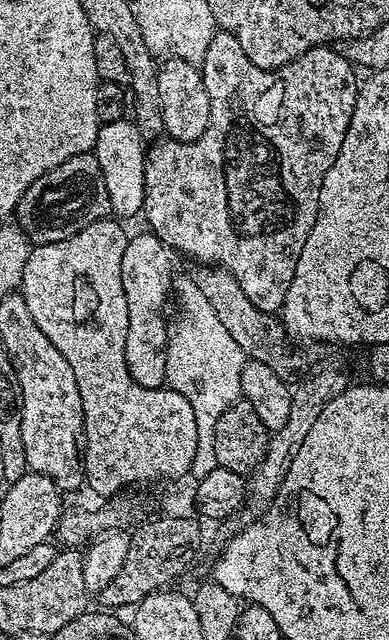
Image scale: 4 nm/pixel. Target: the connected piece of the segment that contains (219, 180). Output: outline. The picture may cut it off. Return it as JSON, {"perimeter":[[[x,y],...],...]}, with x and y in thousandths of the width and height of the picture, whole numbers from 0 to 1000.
{"perimeter":[[[563,50],[548,58],[542,69],[532,69],[532,81],[522,88],[522,94],[512,98],[512,108],[517,111],[522,131],[532,138],[532,150],[542,156],[542,188],[532,194],[532,206],[522,206],[522,213],[512,213],[512,219],[501,219],[499,222],[404,219],[380,230],[373,244],[373,325],[368,330],[368,341],[375,341],[383,347],[393,347],[404,341],[404,291],[455,291],[455,305],[447,306],[445,323],[434,328],[437,338],[445,339],[447,363],[460,366],[486,384],[499,381],[501,369],[522,369],[517,381],[527,386],[535,400],[550,403],[550,406],[558,408],[550,411],[558,411],[566,416],[566,420],[581,422],[596,434],[614,441],[614,450],[625,453],[627,461],[635,463],[635,469],[645,469],[645,475],[656,475],[656,481],[666,481],[676,488],[712,491],[715,486],[720,486],[722,478],[738,469],[738,450],[748,450],[748,438],[758,431],[758,413],[769,406],[769,394],[779,394],[779,381],[789,381],[789,369],[799,369],[799,356],[815,342],[815,333],[820,331],[820,300],[825,298],[825,289],[830,288],[830,275],[841,275],[851,256],[861,256],[861,244],[871,244],[871,238],[882,231],[882,213],[892,213],[892,200],[902,194],[902,175],[913,175],[913,156],[918,155],[918,142],[923,139],[923,122],[915,122],[915,119],[907,117],[907,114],[913,114],[907,98],[887,89],[874,77],[859,75],[846,69],[799,75],[779,88],[761,91],[756,97],[740,97],[735,103],[720,103],[712,109],[679,109],[656,100],[645,100],[645,94],[635,94],[635,88],[614,75],[614,63],[604,63],[604,56],[594,56],[576,50]]]}

